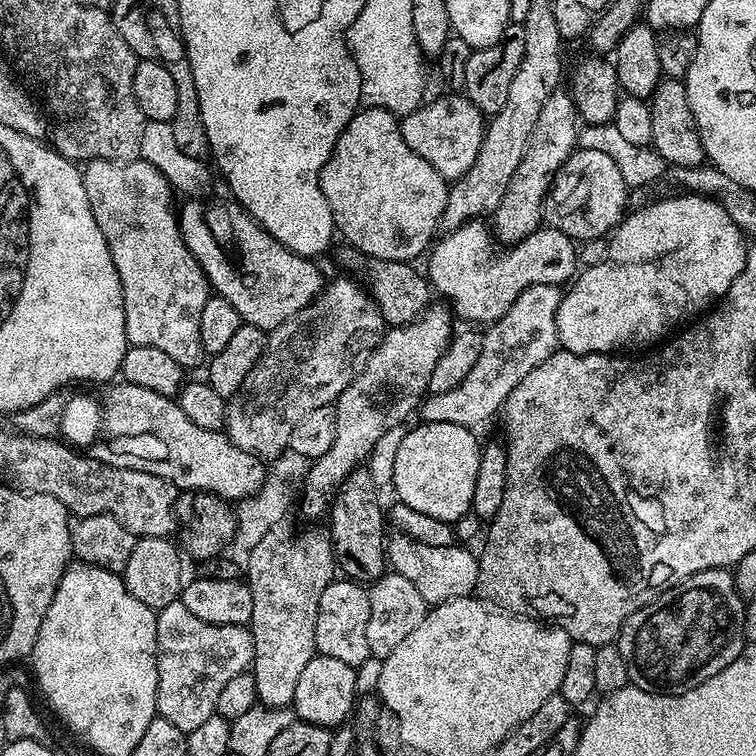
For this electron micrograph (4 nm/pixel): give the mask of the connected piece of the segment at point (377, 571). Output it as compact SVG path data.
M367 467L356 468L343 480L331 501L328 533L339 569L349 578L371 586L386 571L386 508L380 505L378 485Z

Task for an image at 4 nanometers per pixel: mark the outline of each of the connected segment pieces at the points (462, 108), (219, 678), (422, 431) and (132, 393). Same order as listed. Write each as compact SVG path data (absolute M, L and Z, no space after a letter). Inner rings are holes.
M448 95L452 96L429 99L410 114L403 116L400 129L402 138L406 138L406 146L410 146L410 150L414 150L418 158L426 158L426 162L430 162L430 166L434 166L434 170L438 170L444 180L451 182L462 178L462 174L466 174L466 170L474 166L474 158L478 158L484 141L486 116L468 101L467 96Z
M182 601L156 612L156 661L158 662L158 716L185 734L198 729L216 714L218 697L238 674L249 671L254 658L251 627L218 626L190 614Z
M434 422L433 424L417 423L417 428L409 427L407 440L398 450L395 483L400 483L401 496L399 503L410 506L414 510L422 510L422 514L430 514L430 518L442 518L455 522L472 510L474 498L474 478L478 478L478 462L480 461L481 445L476 444L477 433L471 428L463 428L450 422Z
M124 381L116 383L108 386L110 388L106 392L106 400L104 399L104 433L88 450L88 454L94 459L118 469L146 470L166 478L177 489L211 492L229 502L251 499L266 484L268 470L267 467L266 470L264 468L263 457L250 454L249 451L234 445L223 431L203 430L195 425L182 412L180 404L173 397L157 394L144 386L134 386Z

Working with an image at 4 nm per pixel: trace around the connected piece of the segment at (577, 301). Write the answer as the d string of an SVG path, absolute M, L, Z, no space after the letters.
M704 194L681 195L656 200L637 212L629 211L616 231L611 233L606 258L602 258L598 266L584 268L567 285L560 297L556 319L556 339L563 351L612 354L617 350L628 350L631 344L663 341L669 333L681 327L679 324L683 320L691 321L707 313L730 290L734 278L742 274L748 257L745 233L735 224L729 209L723 203L719 204L719 199Z

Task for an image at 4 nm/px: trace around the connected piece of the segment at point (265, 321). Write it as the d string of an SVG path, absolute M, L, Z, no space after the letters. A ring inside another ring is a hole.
M188 198L179 205L180 233L186 242L186 246L194 254L194 258L202 266L206 274L211 291L217 296L226 298L238 310L241 321L250 326L258 326L265 330L271 330L282 326L294 314L306 310L316 297L324 291L326 277L320 273L320 268L315 259L294 254L282 242L275 240L261 226L257 224L239 204L204 204L203 199Z

